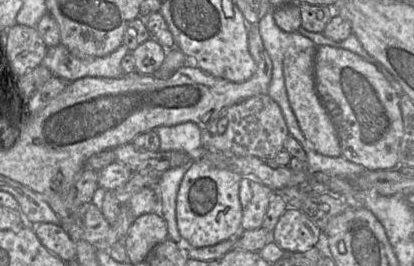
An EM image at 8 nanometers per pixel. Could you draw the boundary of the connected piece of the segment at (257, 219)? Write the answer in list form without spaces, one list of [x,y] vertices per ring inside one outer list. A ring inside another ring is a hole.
[[[249,178],[240,181],[239,199],[242,207],[242,230],[259,229],[275,191]]]

